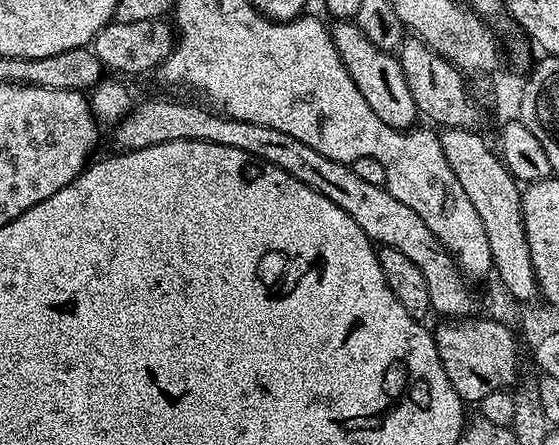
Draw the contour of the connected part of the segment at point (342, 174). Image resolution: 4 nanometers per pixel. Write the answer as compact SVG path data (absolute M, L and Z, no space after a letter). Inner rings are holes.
M146 100L143 104L142 101L135 103L125 118L113 125L114 144L118 147L115 149L122 152L135 152L141 148L160 146L164 142L176 142L177 140L216 142L216 146L232 146L236 150L244 150L264 162L272 162L272 166L280 166L280 170L284 170L284 174L292 174L292 178L304 182L304 186L312 186L312 190L316 190L316 194L324 194L324 198L328 198L328 202L336 202L336 206L340 206L340 210L344 210L344 214L348 214L348 218L352 218L352 222L356 222L356 226L360 226L360 230L364 230L364 234L375 245L400 250L400 254L405 254L419 270L424 270L424 279L428 281L430 307L435 313L439 312L439 317L460 318L469 313L467 311L472 306L472 296L462 269L455 264L450 256L450 251L442 245L440 238L436 238L436 234L432 234L432 230L428 230L428 226L420 219L420 214L416 214L416 210L412 210L412 206L404 206L404 202L400 202L400 198L392 198L392 194L385 186L372 186L372 182L361 179L350 169L348 164L341 164L332 158L324 158L324 154L312 150L312 146L304 146L304 142L292 138L292 134L283 134L281 130L272 130L272 126L260 126L260 122L233 120L227 116L215 114L209 107L201 107L196 104L177 104L174 100Z

